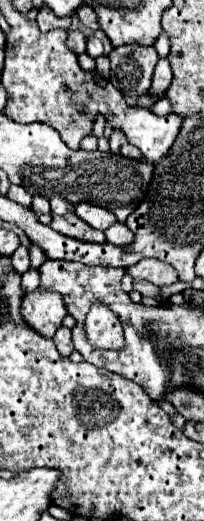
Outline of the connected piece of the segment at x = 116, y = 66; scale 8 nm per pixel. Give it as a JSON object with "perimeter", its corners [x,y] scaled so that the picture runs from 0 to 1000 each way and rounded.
{"perimeter":[[[623,83],[554,90],[534,102],[544,117],[544,159],[603,182],[691,182],[740,167],[750,129],[779,106],[760,86]]]}

